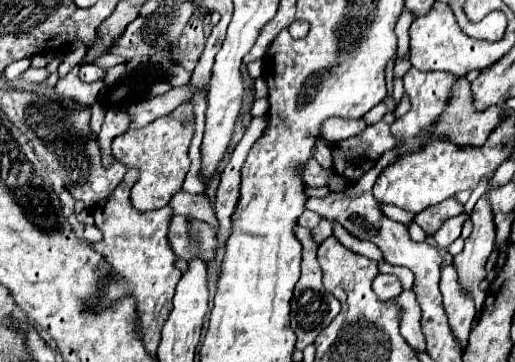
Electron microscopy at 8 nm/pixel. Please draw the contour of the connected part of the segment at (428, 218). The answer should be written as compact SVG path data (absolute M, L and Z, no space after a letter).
M451 197L449 201L443 201L439 205L433 205L433 207L425 209L425 211L421 211L419 215L415 215L415 223L427 235L433 235L443 225L443 221L447 221L449 217L455 217L459 213L463 213L463 205L455 197Z

